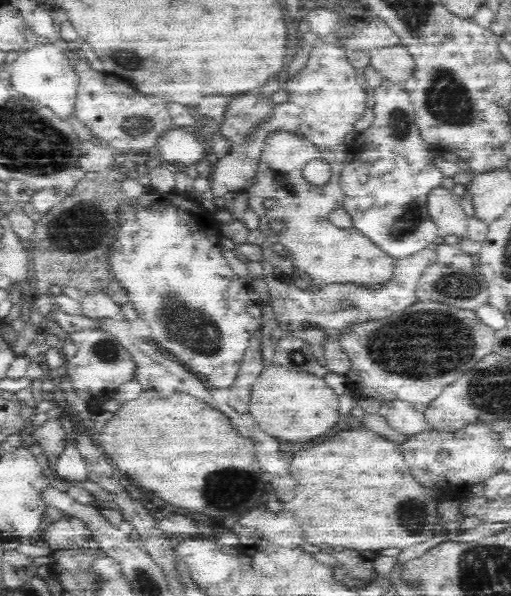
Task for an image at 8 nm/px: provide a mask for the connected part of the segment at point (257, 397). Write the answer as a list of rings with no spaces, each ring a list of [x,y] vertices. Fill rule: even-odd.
[[[275,362],[267,364],[251,390],[251,412],[255,424],[273,438],[285,442],[307,442],[315,436],[325,434],[333,424],[337,424],[337,394],[327,386],[325,378],[311,372],[295,372]]]

